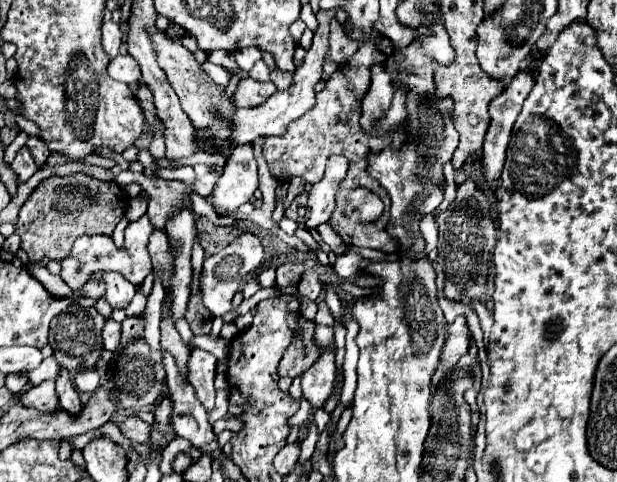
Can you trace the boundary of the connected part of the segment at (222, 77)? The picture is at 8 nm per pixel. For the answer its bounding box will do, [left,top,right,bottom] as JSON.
[202,61,234,87]

